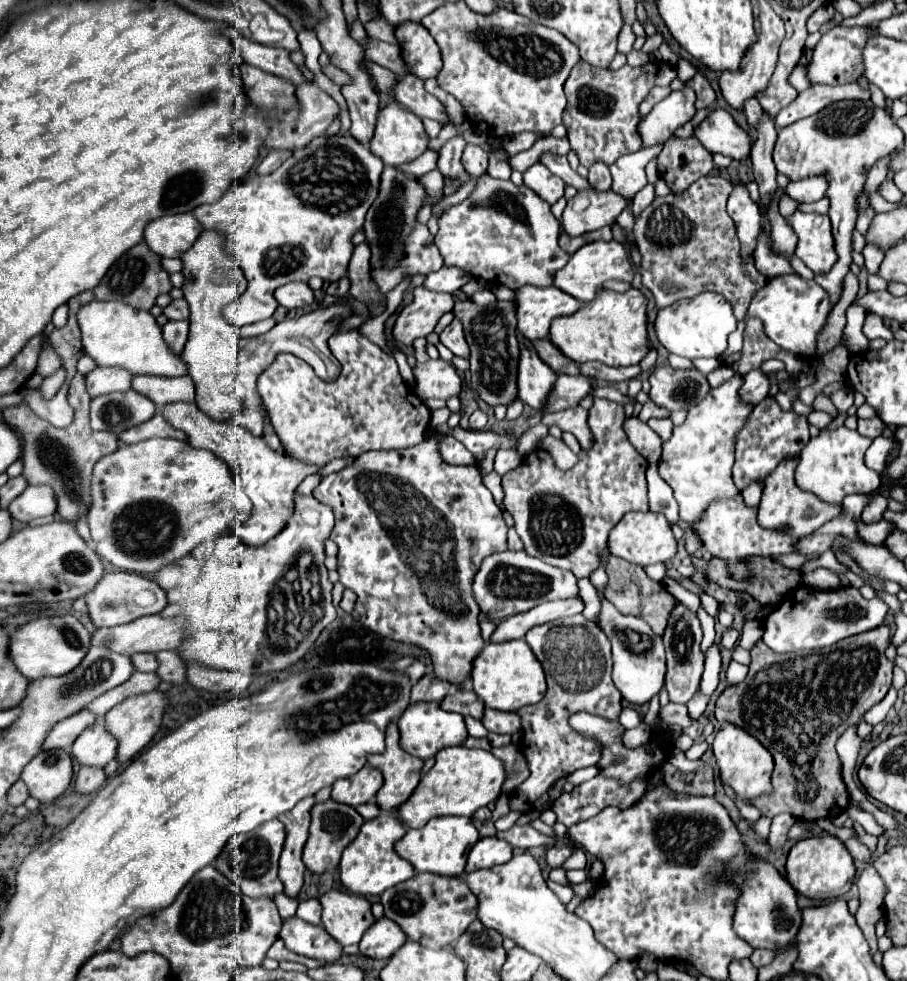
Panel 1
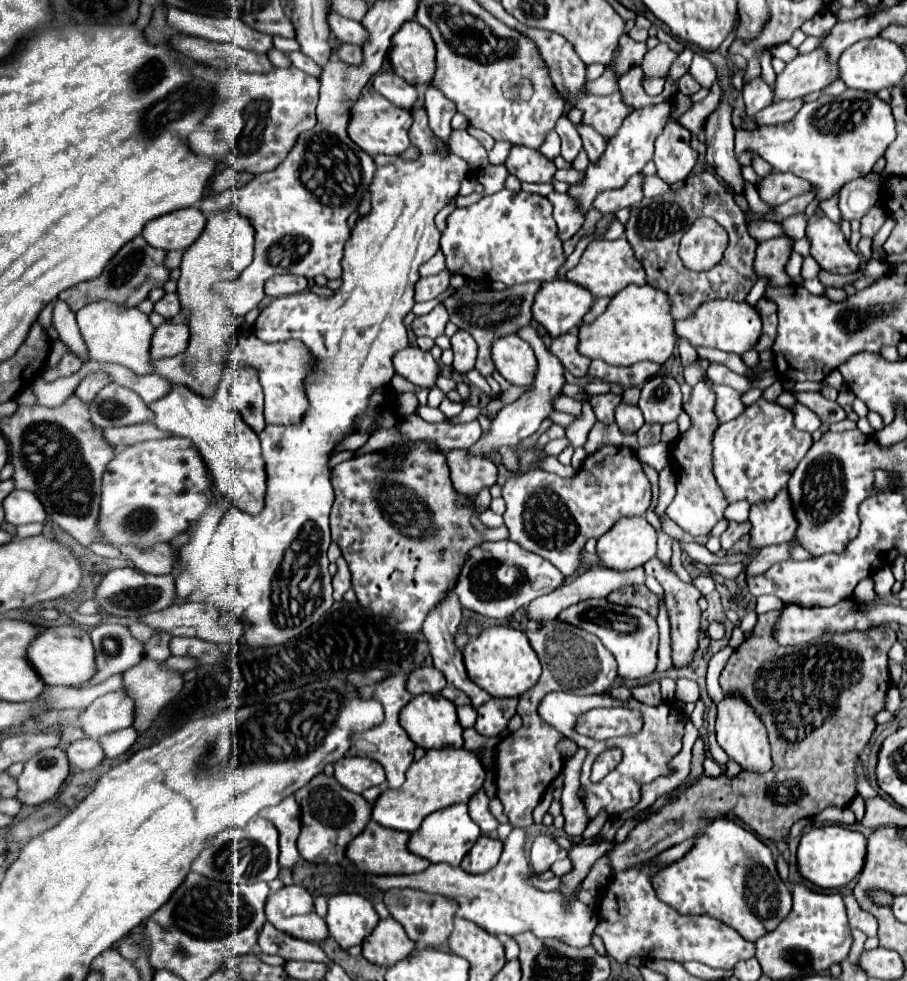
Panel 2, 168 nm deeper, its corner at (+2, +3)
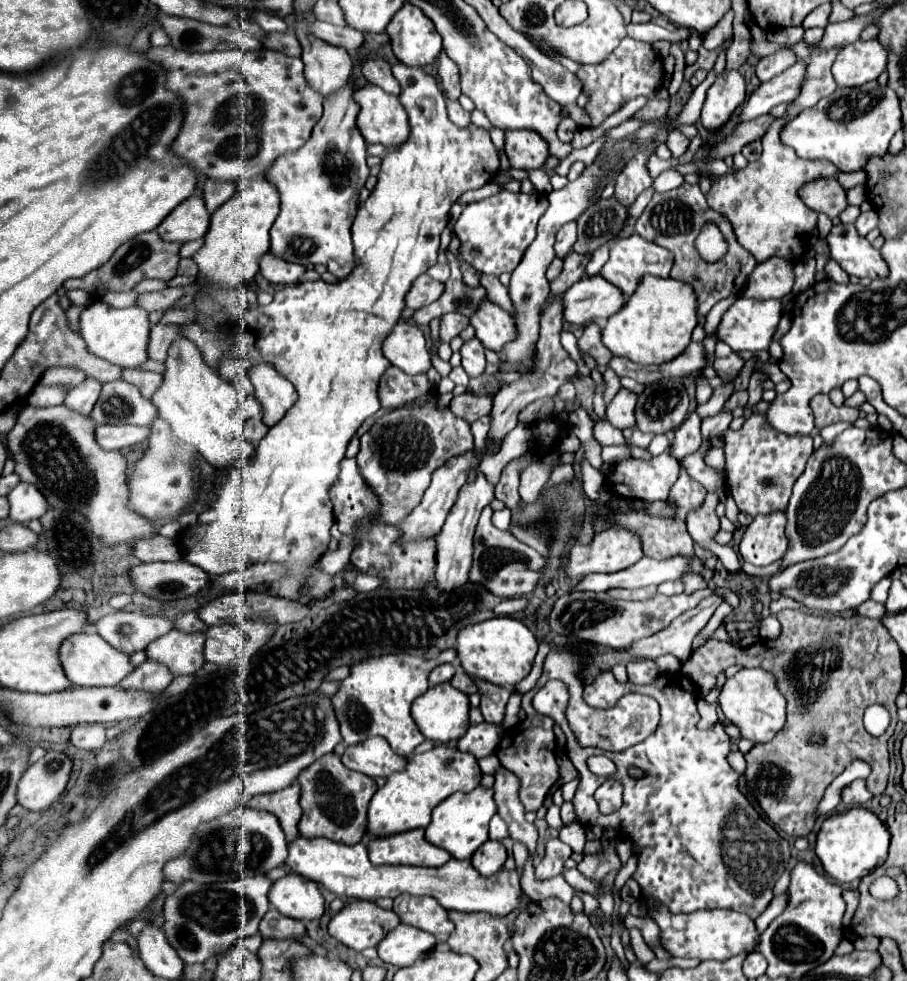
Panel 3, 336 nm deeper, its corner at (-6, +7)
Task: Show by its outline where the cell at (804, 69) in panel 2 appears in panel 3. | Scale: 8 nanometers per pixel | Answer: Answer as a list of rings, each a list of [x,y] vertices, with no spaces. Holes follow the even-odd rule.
[[[796,61],[796,65],[788,67],[784,73],[774,79],[762,83],[748,99],[748,103],[740,109],[740,119],[750,121],[760,115],[770,113],[780,103],[792,103],[800,95],[800,85],[804,83],[806,63]]]

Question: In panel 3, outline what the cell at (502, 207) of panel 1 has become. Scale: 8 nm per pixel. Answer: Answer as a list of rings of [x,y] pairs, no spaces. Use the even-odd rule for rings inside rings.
[[[500,191],[488,199],[466,205],[454,225],[460,239],[460,259],[472,265],[478,273],[496,277],[502,273],[512,273],[518,267],[518,261],[522,261],[528,245],[534,241],[536,225],[544,215],[544,209],[548,209],[548,195],[540,191],[530,195],[522,191]]]

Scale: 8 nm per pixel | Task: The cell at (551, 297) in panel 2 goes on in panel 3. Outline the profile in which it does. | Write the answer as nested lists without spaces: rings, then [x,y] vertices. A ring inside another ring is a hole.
[[[600,275],[582,277],[564,295],[564,321],[570,325],[582,325],[588,319],[608,319],[622,305],[622,293]]]

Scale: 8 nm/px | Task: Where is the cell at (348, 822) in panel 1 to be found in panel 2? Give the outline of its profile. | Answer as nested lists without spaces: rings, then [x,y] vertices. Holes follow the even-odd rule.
[[[318,773],[294,793],[296,803],[302,813],[302,827],[298,835],[298,853],[310,863],[340,863],[344,861],[344,851],[348,843],[364,831],[364,825],[370,821],[372,805],[358,793],[344,789],[336,777]]]

